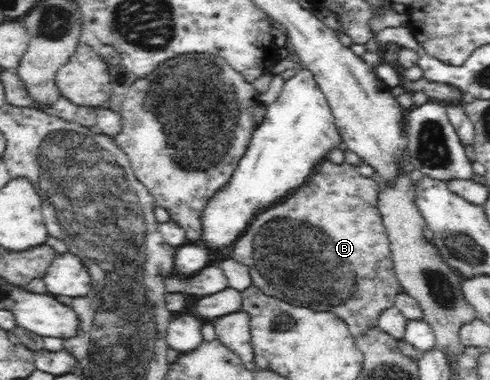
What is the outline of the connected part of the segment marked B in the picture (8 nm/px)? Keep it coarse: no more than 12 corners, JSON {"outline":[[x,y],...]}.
{"outline":[[355,165],[315,166],[233,258],[354,337],[404,292]]}

